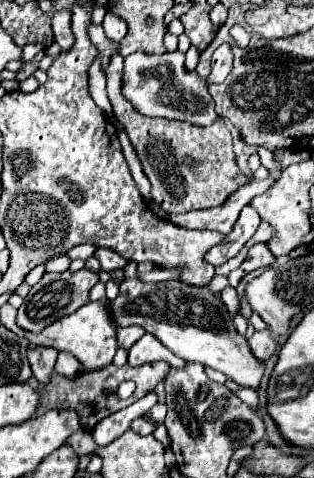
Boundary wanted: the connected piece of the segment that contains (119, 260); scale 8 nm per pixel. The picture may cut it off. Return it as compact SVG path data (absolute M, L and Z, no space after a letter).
M96 247L96 259L100 261L100 265L102 265L102 269L104 271L110 271L110 269L122 269L128 261L124 259L124 257L120 257L118 253L114 253L114 251L110 251L110 249L106 249L106 247Z

